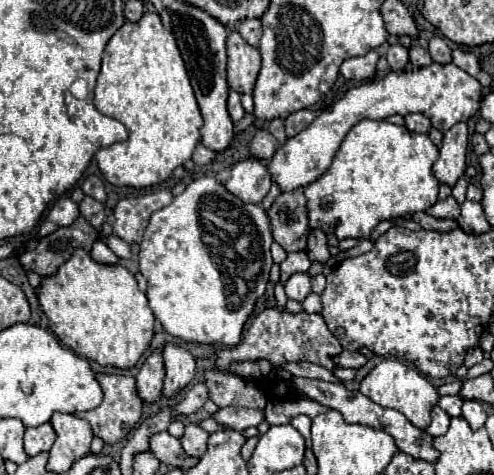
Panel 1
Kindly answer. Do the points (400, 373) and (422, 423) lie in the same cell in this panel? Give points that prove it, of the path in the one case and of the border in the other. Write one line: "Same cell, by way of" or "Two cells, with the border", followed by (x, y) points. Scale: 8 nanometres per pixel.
Same cell, by way of (406, 383), (422, 392)

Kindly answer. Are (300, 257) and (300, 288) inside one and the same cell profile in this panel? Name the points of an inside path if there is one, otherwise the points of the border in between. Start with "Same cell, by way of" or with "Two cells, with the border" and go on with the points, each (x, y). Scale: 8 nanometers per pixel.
Two cells, with the border (285, 284), (288, 281), (288, 278), (292, 276), (292, 274), (295, 274), (296, 272), (307, 273)

